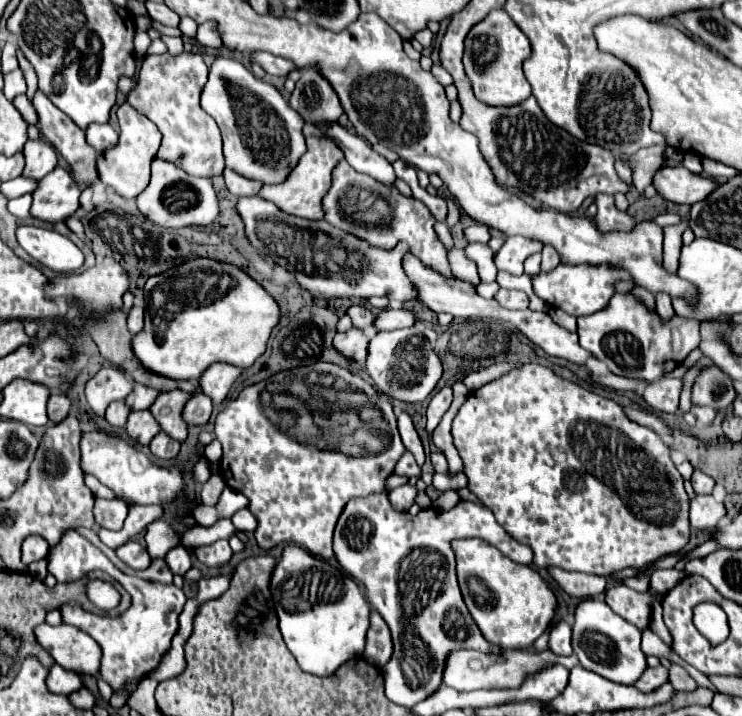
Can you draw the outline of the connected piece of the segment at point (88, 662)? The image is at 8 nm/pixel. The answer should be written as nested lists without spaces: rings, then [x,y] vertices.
[[[47,623],[37,625],[33,631],[39,645],[47,649],[47,653],[63,669],[83,675],[97,675],[101,649],[91,637],[87,637],[87,633],[71,625],[53,627]]]

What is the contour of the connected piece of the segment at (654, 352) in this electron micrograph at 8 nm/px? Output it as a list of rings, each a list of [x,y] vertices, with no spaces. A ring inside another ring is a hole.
[[[613,295],[609,305],[593,315],[577,317],[579,345],[603,361],[611,373],[657,381],[665,373],[671,373],[685,357],[699,345],[699,321],[673,315],[669,321],[663,321],[655,311],[647,309],[635,295]]]

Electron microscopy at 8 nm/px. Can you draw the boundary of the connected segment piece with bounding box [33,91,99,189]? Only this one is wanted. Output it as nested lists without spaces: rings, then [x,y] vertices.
[[[35,93],[35,99],[33,99],[33,107],[39,115],[39,131],[41,135],[55,147],[57,153],[61,153],[61,157],[69,163],[69,169],[71,169],[71,175],[75,179],[75,183],[81,187],[81,189],[87,189],[87,187],[93,187],[97,181],[99,181],[99,171],[97,171],[97,153],[95,149],[85,141],[85,131],[79,129],[73,119],[69,119],[67,115],[63,115],[63,111],[59,111],[47,97],[43,97],[43,93]]]

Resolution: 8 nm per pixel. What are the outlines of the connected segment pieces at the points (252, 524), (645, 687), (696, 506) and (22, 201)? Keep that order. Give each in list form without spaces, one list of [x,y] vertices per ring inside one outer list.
[[[243,509],[243,511],[233,513],[231,521],[233,521],[233,525],[235,525],[235,529],[237,529],[237,531],[253,533],[253,531],[257,529],[257,519],[255,519],[255,515],[253,515],[249,509]]]
[[[645,669],[641,679],[634,683],[635,689],[639,689],[641,693],[651,693],[655,689],[659,689],[661,685],[665,685],[669,681],[669,671],[667,669]]]
[[[697,495],[691,501],[691,527],[701,529],[701,531],[709,531],[715,529],[725,517],[725,505],[715,501],[713,495]]]
[[[29,193],[9,201],[9,211],[15,213],[17,217],[23,217],[23,219],[29,217],[29,207],[31,207],[31,195],[29,195]]]

